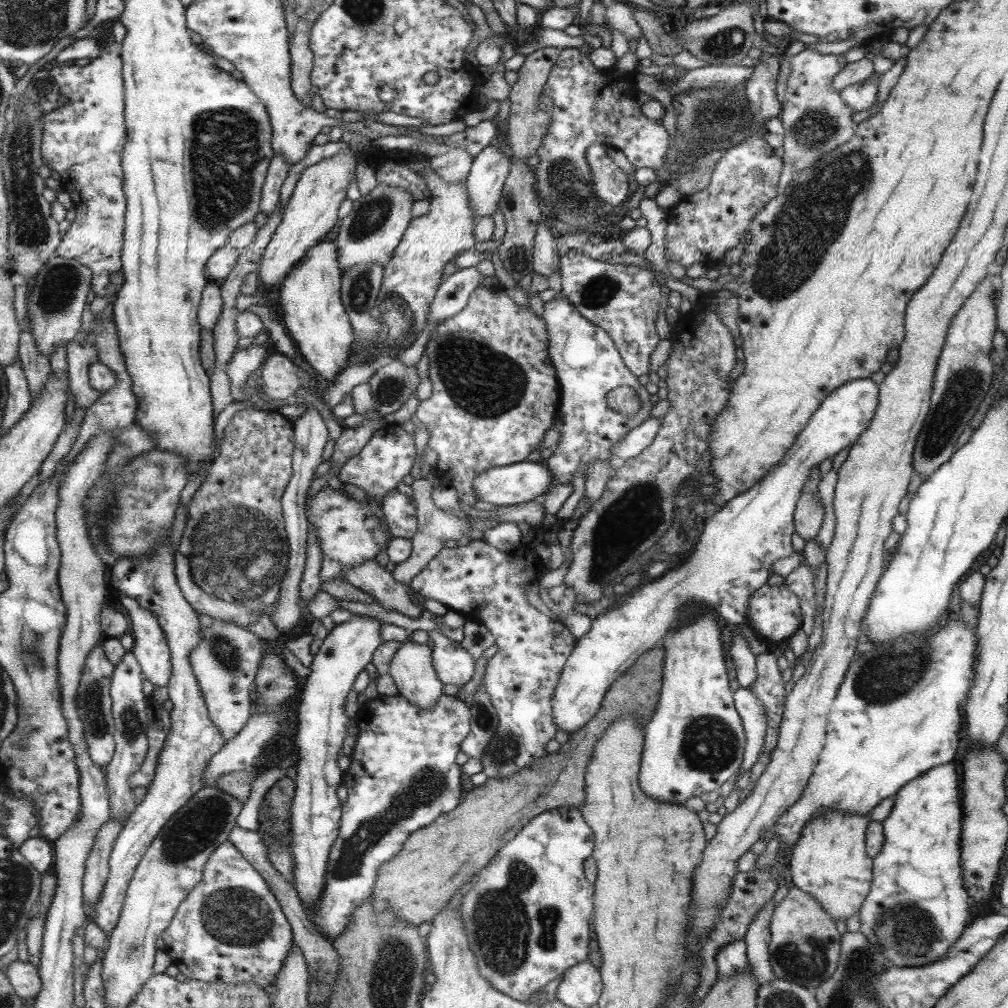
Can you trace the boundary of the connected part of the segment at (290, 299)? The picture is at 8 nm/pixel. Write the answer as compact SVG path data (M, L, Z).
M331 233L331 237L309 249L306 259L293 268L278 292L277 312L289 336L294 338L298 350L306 359L305 365L328 382L350 366L355 342L353 326L348 322L348 310L344 310L345 304L340 300L340 278L343 278L340 266L338 248Z

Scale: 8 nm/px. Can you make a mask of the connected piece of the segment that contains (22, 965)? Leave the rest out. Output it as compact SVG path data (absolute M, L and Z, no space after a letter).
M19 959L12 962L7 968L10 981L16 987L22 998L38 998L44 990L44 981L39 966L31 962L23 962Z

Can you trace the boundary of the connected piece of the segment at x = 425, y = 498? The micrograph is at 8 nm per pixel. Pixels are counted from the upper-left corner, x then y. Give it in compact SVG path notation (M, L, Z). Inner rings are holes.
M425 478L416 479L411 484L413 490L413 499L417 504L417 522L418 522L418 530L414 536L412 536L412 552L410 556L404 560L404 562L400 562L395 566L393 571L393 576L400 581L402 584L407 585L416 574L418 574L425 566L428 564L442 548L444 548L444 544L449 539L458 540L464 534L467 537L472 537L470 534L470 523L468 523L468 519L460 518L455 516L452 513L444 512L444 510L438 509L434 505L434 502L431 498L431 492L436 487L432 485L430 481Z

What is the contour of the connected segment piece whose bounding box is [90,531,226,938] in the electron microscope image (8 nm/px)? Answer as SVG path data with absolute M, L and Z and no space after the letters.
M171 531L166 532L160 544L156 544L150 550L150 554L144 558L134 556L134 558L118 560L111 574L112 585L137 601L142 608L153 612L165 630L173 663L173 675L170 676L166 688L169 700L174 703L174 710L170 713L172 727L161 756L158 758L154 780L147 786L146 796L140 800L134 814L130 815L124 831L114 845L110 880L102 895L102 901L98 903L96 910L90 913L91 921L106 930L108 938L111 938L119 925L126 906L130 881L137 867L140 866L145 852L160 835L162 828L197 794L198 790L205 786L205 771L209 767L209 761L226 744L222 732L213 724L209 716L204 694L201 692L201 686L193 671L192 656L194 649L202 642L202 626L196 609L185 599L177 583L176 561L174 560L174 555L177 553L173 549L170 534Z

